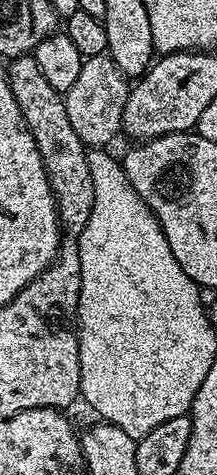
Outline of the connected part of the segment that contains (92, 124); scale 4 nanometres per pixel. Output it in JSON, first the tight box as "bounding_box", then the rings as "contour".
{"bounding_box":[64,54,129,147],"contour":[[[107,54],[84,59],[82,72],[78,72],[78,80],[74,80],[74,88],[64,94],[64,103],[70,125],[74,132],[78,132],[78,140],[82,140],[85,147],[104,146],[115,140],[116,133],[121,133],[122,112],[126,108],[129,89],[129,79]]]}

